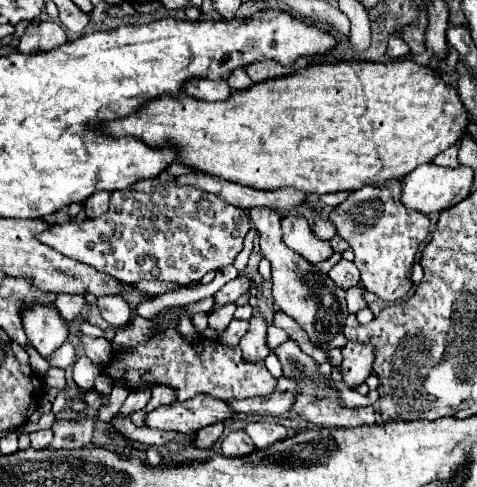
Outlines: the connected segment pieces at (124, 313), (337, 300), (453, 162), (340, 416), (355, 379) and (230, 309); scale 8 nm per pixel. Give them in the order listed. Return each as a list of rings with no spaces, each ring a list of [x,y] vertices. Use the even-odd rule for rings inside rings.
[[[98,298],[98,308],[112,328],[126,328],[132,320],[132,310],[124,298]]]
[[[252,208],[250,218],[260,236],[260,252],[272,264],[272,282],[274,282],[274,300],[278,308],[296,320],[308,334],[310,342],[322,348],[342,348],[346,344],[346,336],[342,332],[348,308],[346,308],[346,288],[338,286],[328,274],[320,272],[306,258],[300,258],[292,248],[288,248],[282,240],[280,232],[280,216],[270,208]]]
[[[450,146],[448,150],[444,150],[444,152],[440,152],[432,162],[434,164],[438,164],[438,166],[458,166],[458,160],[456,160],[456,152],[458,152],[458,148],[456,146]]]
[[[286,340],[282,346],[278,346],[274,350],[274,354],[278,356],[284,376],[296,382],[298,394],[296,400],[292,404],[292,410],[302,416],[306,422],[310,422],[312,426],[360,426],[360,424],[372,424],[374,422],[374,408],[372,406],[360,406],[358,410],[348,410],[342,400],[340,400],[340,390],[336,390],[334,386],[328,384],[328,380],[318,372],[318,364],[314,362],[314,358],[310,358],[308,354],[304,354],[300,350],[300,346],[294,340]]]
[[[348,340],[348,344],[342,348],[342,356],[342,372],[348,388],[362,384],[372,374],[374,348],[370,344]]]
[[[226,304],[226,306],[210,312],[208,326],[214,328],[218,334],[222,334],[222,330],[226,330],[226,326],[230,324],[230,320],[234,318],[234,310],[236,310],[236,304]]]

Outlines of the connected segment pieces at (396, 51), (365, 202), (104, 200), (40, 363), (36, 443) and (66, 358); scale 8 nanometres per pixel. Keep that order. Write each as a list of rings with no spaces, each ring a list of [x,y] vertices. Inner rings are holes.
[[[390,34],[386,54],[392,56],[392,58],[398,58],[398,56],[404,56],[404,54],[408,54],[408,52],[410,52],[410,50],[408,50],[408,44],[402,40],[402,36],[400,36],[400,34]]]
[[[388,180],[384,184],[368,184],[352,192],[340,206],[330,212],[338,234],[350,242],[354,250],[354,264],[360,268],[362,284],[386,302],[402,298],[410,288],[412,264],[418,246],[430,234],[430,218],[422,212],[410,210],[400,202],[402,182]]]
[[[96,192],[84,202],[84,210],[88,218],[100,218],[110,204],[110,194],[108,192]]]
[[[28,346],[26,352],[28,352],[28,356],[30,356],[30,366],[32,366],[32,370],[38,372],[38,374],[44,374],[44,372],[48,370],[48,366],[50,366],[48,360],[42,358],[42,356],[32,348],[32,346]]]
[[[36,430],[36,432],[30,432],[32,448],[36,448],[36,450],[50,446],[52,438],[54,438],[54,436],[52,436],[52,430]]]
[[[64,342],[50,358],[50,364],[52,366],[58,366],[58,368],[68,368],[76,362],[76,350],[70,342]]]

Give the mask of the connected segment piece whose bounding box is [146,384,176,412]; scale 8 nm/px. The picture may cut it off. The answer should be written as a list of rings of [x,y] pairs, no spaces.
[[[156,384],[152,386],[152,398],[146,406],[146,412],[148,410],[154,410],[156,406],[160,404],[170,404],[176,400],[176,388],[170,388],[170,386],[162,386],[162,384]]]

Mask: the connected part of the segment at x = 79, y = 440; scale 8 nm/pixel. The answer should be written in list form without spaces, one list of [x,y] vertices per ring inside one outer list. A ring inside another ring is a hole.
[[[82,418],[82,420],[56,420],[52,426],[56,434],[56,446],[58,448],[74,448],[84,446],[92,440],[94,434],[94,418]]]

